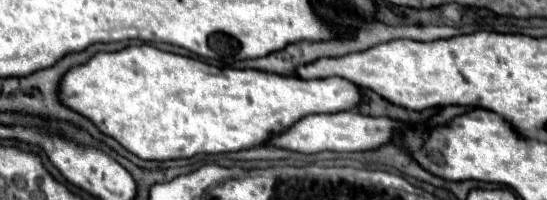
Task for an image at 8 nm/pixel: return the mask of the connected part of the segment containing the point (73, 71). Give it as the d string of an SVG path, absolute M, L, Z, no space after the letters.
M128 46L118 52L96 52L88 62L72 66L60 78L58 100L70 110L86 116L94 126L120 142L142 160L178 160L194 154L236 152L262 146L274 132L286 130L304 114L330 114L332 110L352 110L360 102L360 88L344 78L302 80L296 76L268 74L260 70L216 68L196 58L162 52L152 46Z

